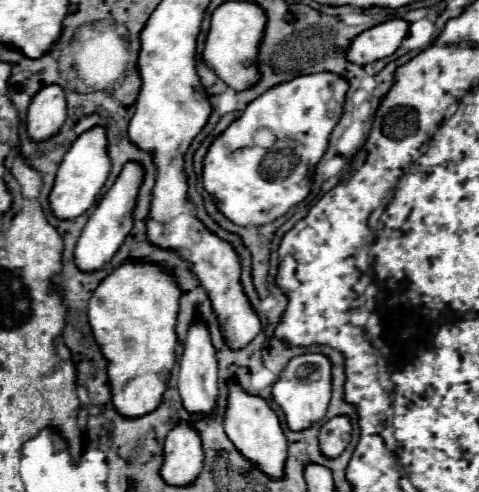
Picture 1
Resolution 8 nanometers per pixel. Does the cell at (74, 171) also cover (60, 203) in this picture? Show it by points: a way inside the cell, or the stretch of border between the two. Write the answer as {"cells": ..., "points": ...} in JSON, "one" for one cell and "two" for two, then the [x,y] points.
{"cells":"one","points":[[63,201]]}

